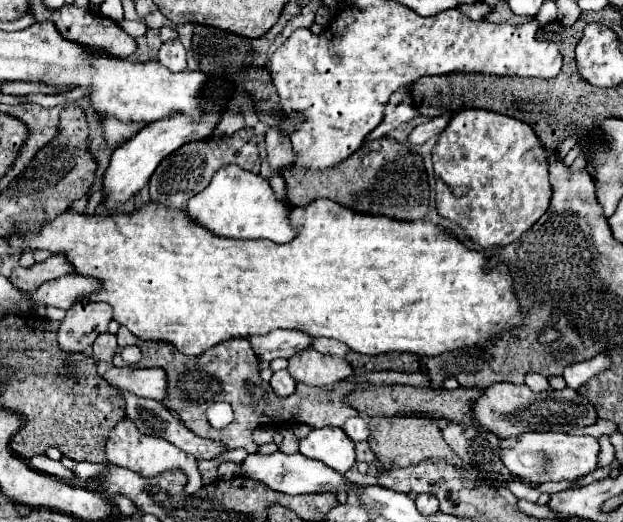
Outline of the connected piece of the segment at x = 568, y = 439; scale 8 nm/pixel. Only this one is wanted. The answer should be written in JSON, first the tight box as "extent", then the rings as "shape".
{"extent":[500,433,598,483],"shape":[[[522,433],[520,437],[500,439],[500,459],[504,467],[518,479],[530,483],[578,479],[592,473],[598,465],[598,441],[594,437],[578,437],[568,433]]]}

